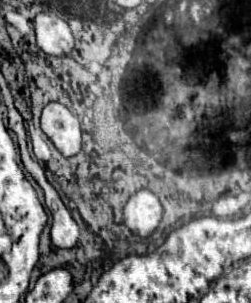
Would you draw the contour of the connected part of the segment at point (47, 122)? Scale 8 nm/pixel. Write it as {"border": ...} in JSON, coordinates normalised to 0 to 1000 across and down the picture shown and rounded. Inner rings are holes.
{"border":[[[199,337],[167,363],[167,436],[207,462],[247,515],[303,515],[327,488],[319,396],[255,343]]]}

